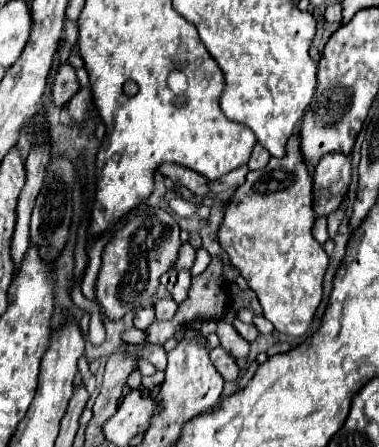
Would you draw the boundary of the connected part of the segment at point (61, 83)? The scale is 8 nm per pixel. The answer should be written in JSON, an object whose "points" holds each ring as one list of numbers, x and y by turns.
{"points":[[62,64,58,74,56,74,56,80,52,84,52,98,50,98,50,102,54,106,62,108,78,90,80,90,80,84,78,84,74,68,70,64]]}

